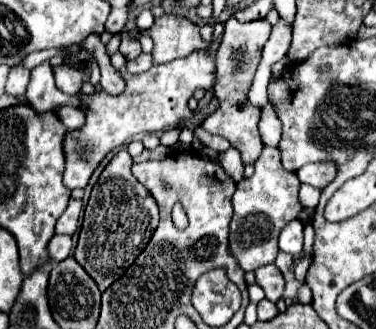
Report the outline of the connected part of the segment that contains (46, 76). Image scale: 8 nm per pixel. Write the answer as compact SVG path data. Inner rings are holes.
M44 62L32 70L32 78L30 78L28 90L24 94L24 100L38 114L50 112L54 108L54 104L70 104L70 106L78 108L78 100L74 96L68 96L56 88L52 66L48 62Z

